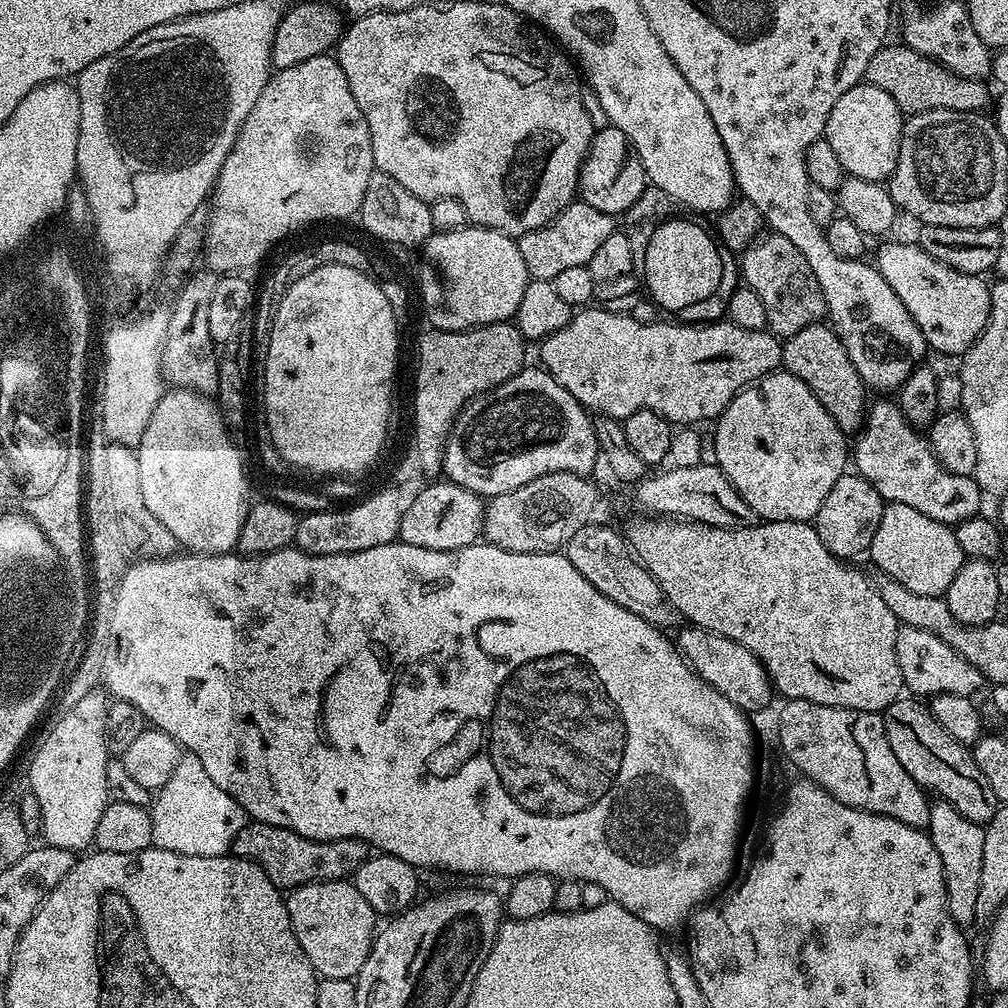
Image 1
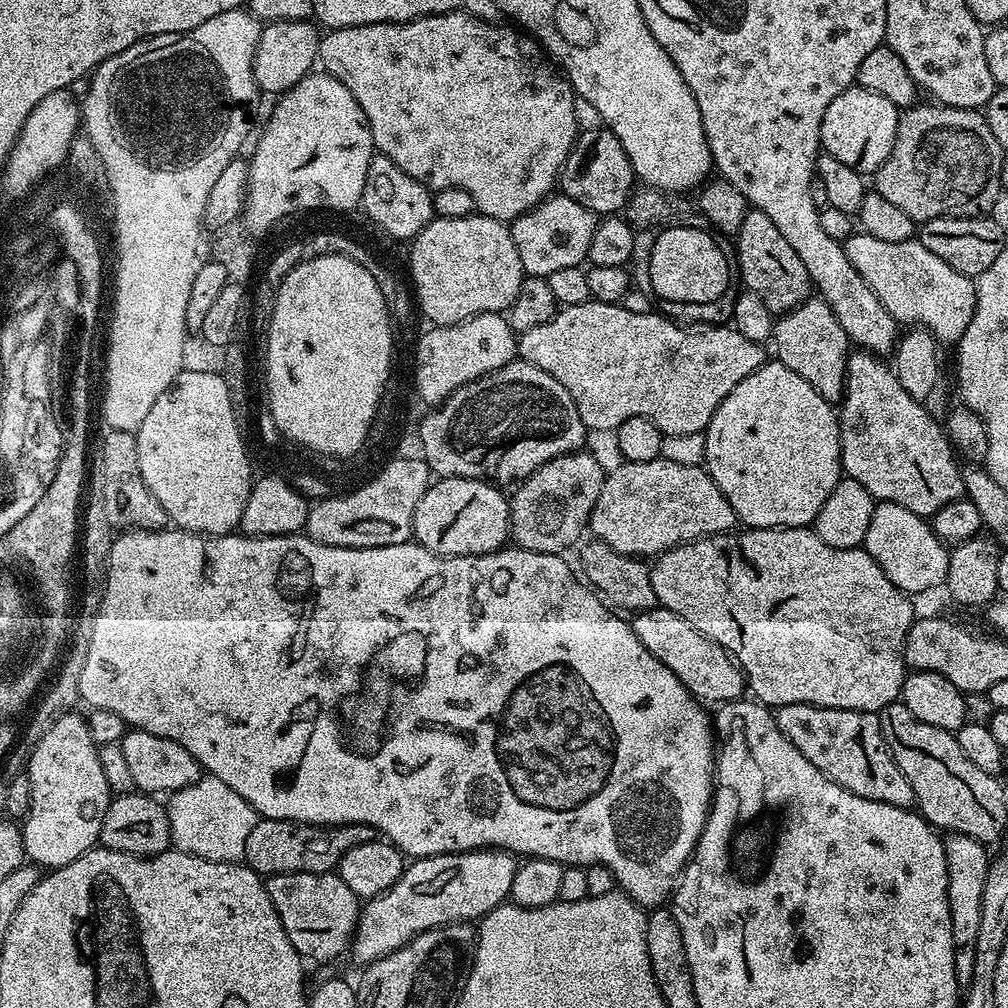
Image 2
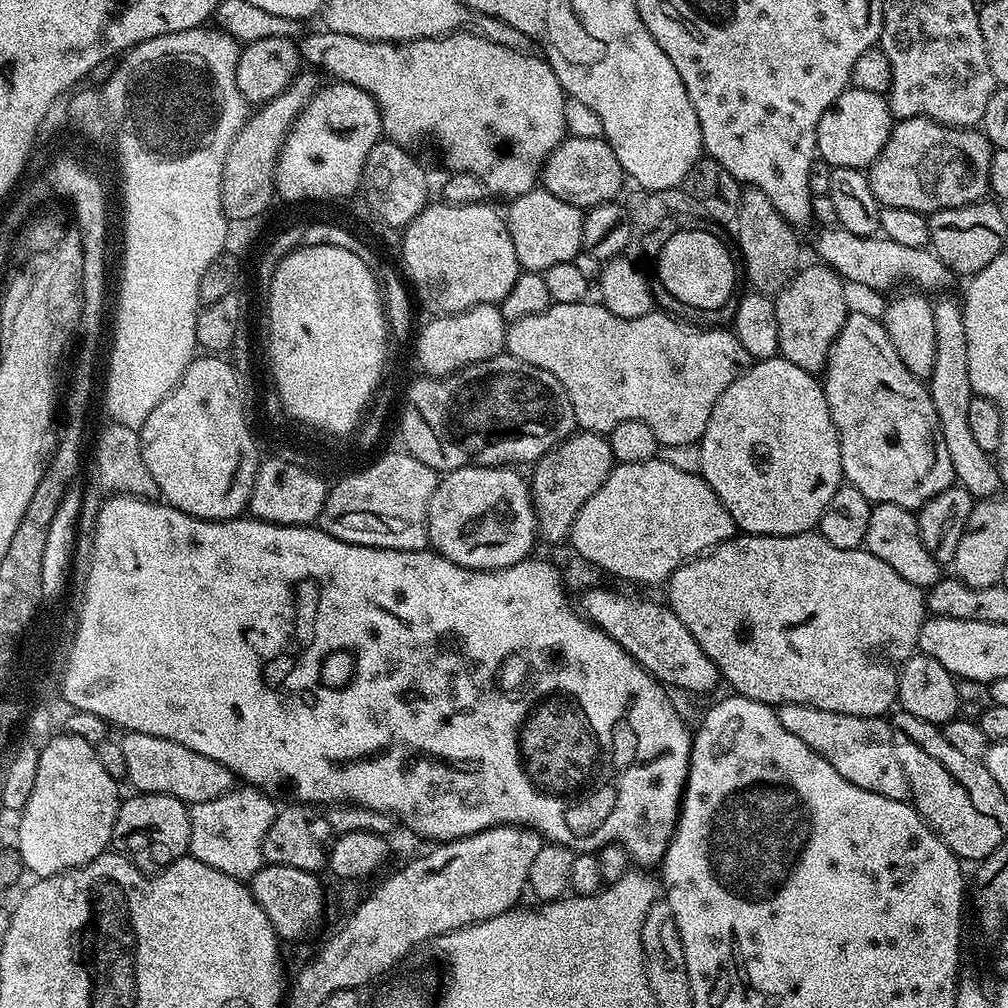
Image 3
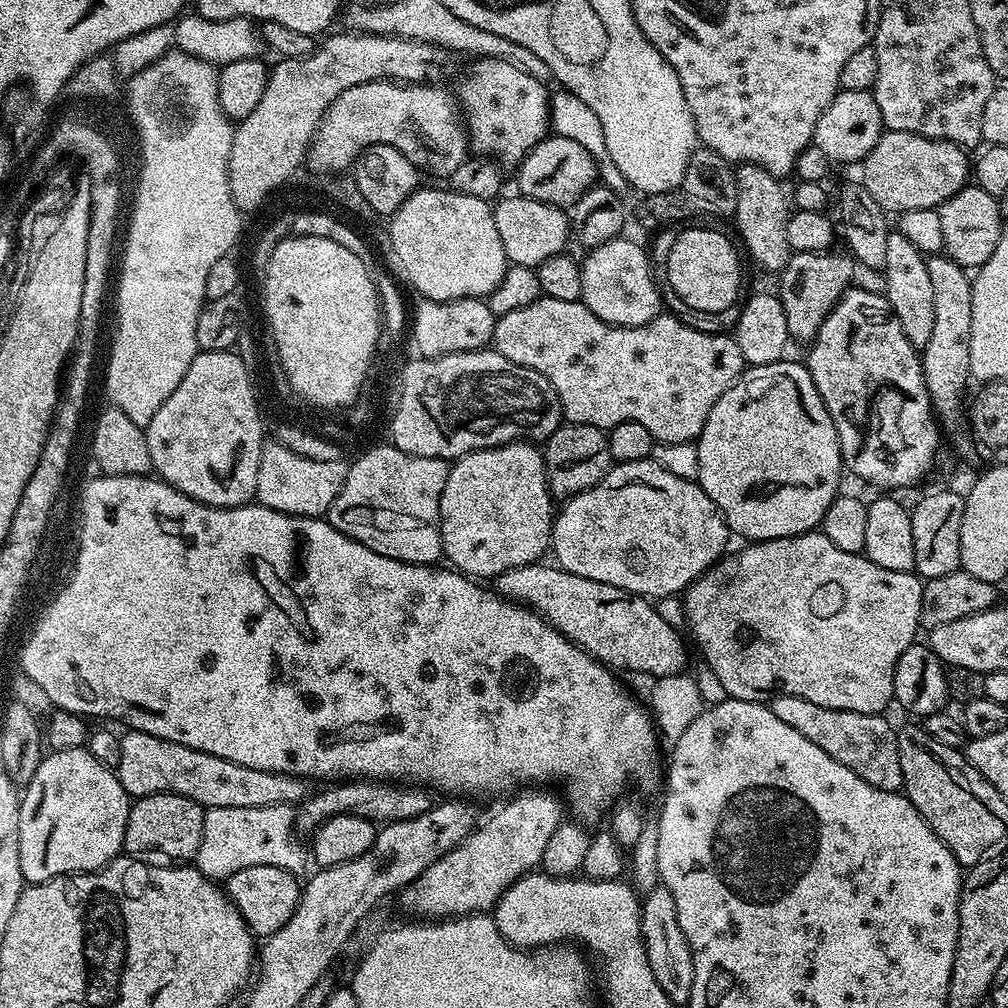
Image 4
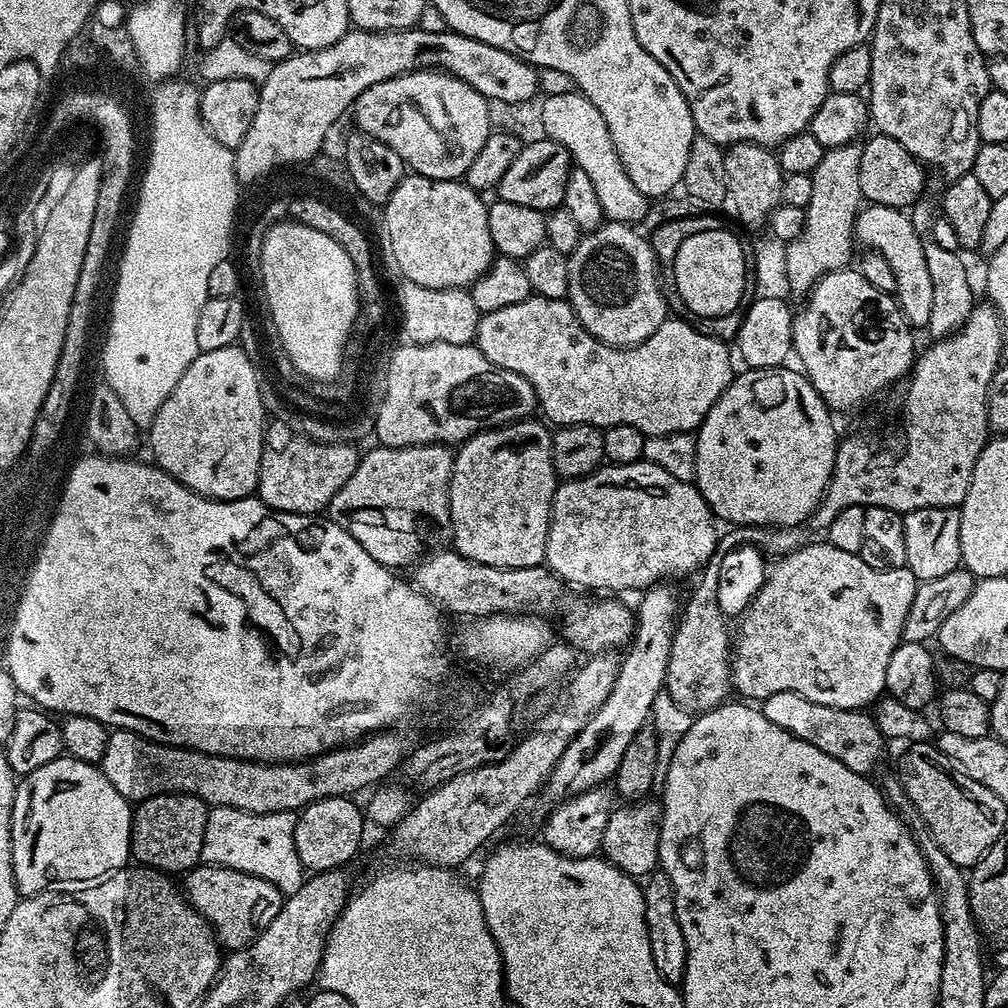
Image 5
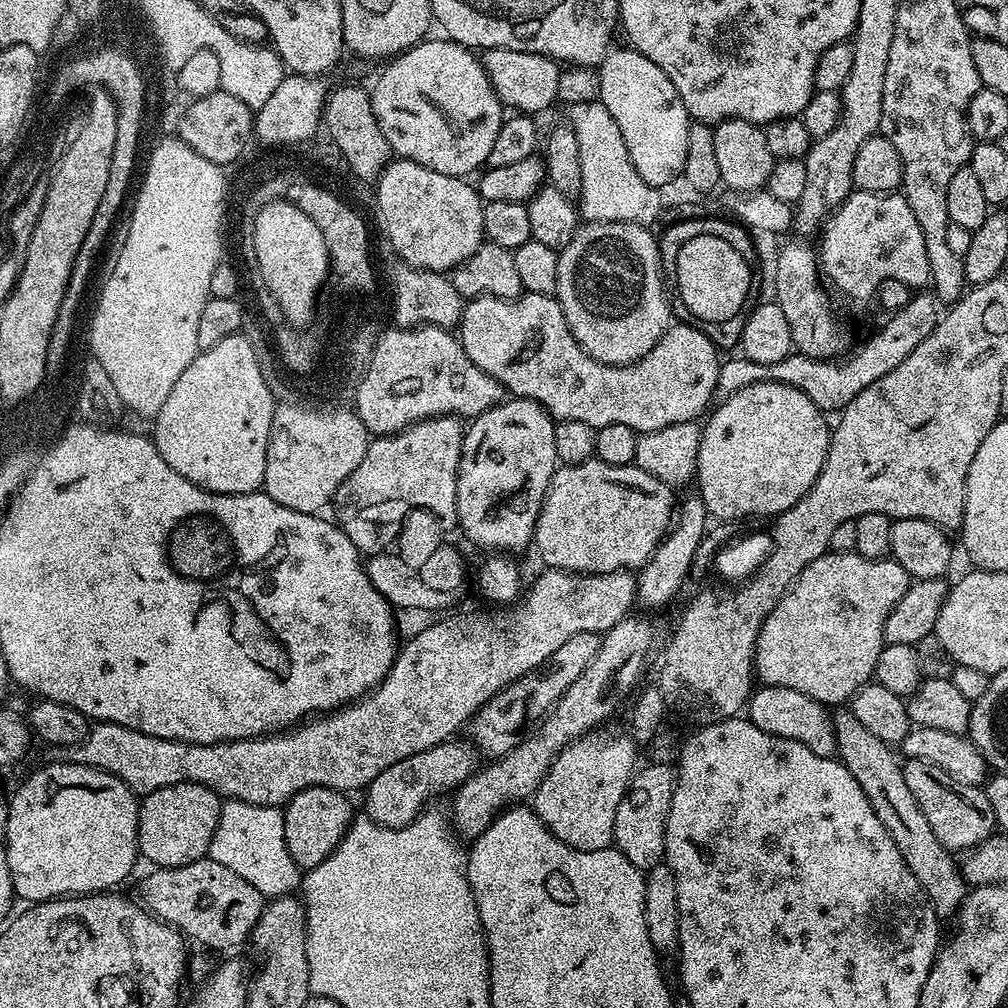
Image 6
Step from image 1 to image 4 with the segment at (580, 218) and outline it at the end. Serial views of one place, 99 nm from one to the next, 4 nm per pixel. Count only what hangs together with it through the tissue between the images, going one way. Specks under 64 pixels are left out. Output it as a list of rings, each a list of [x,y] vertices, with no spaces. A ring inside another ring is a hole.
[[[519,194],[506,196],[495,201],[492,213],[494,214],[494,226],[498,226],[498,238],[502,238],[502,250],[506,250],[509,265],[517,264],[535,269],[542,262],[546,262],[546,258],[561,255],[570,239],[569,213],[565,209],[554,207],[553,204],[532,200],[529,196]]]

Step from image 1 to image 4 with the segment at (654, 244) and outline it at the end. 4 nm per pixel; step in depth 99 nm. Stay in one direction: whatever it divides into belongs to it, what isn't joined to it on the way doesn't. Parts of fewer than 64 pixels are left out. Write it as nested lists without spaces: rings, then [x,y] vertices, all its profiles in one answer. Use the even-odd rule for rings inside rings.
[[[688,228],[673,242],[668,252],[668,284],[675,299],[708,312],[724,312],[726,306],[738,303],[741,299],[740,256],[733,237],[729,236],[712,228]]]

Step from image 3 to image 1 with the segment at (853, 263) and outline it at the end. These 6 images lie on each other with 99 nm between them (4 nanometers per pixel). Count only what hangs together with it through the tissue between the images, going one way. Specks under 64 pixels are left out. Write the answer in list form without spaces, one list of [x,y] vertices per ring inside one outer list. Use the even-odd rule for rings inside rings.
[[[919,243],[884,244],[876,252],[874,263],[902,306],[910,310],[910,318],[918,322],[924,341],[934,353],[963,357],[979,338],[990,318],[990,284],[983,275],[975,276],[954,270],[926,254]]]

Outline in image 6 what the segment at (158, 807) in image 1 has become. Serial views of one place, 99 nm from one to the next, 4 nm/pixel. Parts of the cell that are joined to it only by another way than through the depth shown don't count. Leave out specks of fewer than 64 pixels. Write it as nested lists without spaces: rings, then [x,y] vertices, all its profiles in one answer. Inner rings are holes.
[[[225,799],[220,806],[218,826],[208,847],[207,859],[222,862],[226,870],[234,870],[238,878],[246,878],[246,882],[250,882],[250,886],[254,886],[254,890],[266,898],[291,896],[302,884],[302,869],[296,865],[294,858],[290,858],[290,850],[286,850],[286,826],[283,811],[279,807],[267,808],[241,800]]]

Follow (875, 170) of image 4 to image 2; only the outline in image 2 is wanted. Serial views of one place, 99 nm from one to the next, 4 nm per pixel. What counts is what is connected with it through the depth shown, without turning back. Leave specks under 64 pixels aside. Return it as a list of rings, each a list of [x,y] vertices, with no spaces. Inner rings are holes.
[[[920,102],[901,111],[894,146],[890,150],[886,162],[882,162],[882,166],[874,174],[874,180],[876,180],[874,190],[878,194],[882,194],[882,198],[886,198],[886,202],[891,202],[894,206],[900,207],[901,210],[906,210],[906,214],[910,214],[910,218],[917,222],[938,218],[939,216],[988,216],[991,213],[991,208],[996,204],[996,199],[1001,199],[1002,196],[1000,191],[1000,171],[1002,170],[1002,158],[1004,155],[1006,155],[1006,149],[998,142],[998,138],[994,138],[988,121],[984,119],[979,111],[971,108],[945,108],[935,102]]]

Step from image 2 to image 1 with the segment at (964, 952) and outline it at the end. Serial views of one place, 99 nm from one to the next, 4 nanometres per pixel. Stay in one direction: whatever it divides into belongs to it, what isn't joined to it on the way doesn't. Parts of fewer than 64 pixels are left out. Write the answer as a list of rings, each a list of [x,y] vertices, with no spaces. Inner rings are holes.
[[[937,799],[930,807],[930,822],[926,829],[928,837],[932,840],[934,850],[938,850],[938,858],[942,858],[942,870],[946,882],[946,906],[950,910],[950,918],[961,926],[976,924],[976,911],[978,910],[978,886],[982,886],[982,846],[984,845],[984,828],[979,824],[970,822],[954,810],[945,800]]]

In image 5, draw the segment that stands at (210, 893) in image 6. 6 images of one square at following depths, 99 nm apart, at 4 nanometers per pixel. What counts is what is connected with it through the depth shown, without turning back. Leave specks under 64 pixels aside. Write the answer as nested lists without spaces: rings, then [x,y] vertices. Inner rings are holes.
[[[201,863],[191,869],[183,880],[182,891],[188,903],[194,911],[204,916],[216,933],[217,941],[228,950],[244,948],[254,942],[254,938],[258,938],[258,934],[266,930],[266,926],[270,926],[270,922],[274,922],[274,918],[278,918],[284,909],[286,898],[278,886],[266,882],[266,878],[242,874],[242,870]]]

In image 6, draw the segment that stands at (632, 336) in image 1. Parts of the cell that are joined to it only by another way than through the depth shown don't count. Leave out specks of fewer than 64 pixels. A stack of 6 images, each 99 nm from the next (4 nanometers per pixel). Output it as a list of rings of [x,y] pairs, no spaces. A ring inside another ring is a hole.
[[[533,292],[520,296],[516,300],[499,300],[493,296],[479,296],[476,300],[467,301],[464,305],[464,312],[460,315],[458,339],[460,345],[466,350],[470,362],[474,362],[474,366],[478,366],[486,374],[490,374],[490,378],[497,380],[513,397],[538,402],[548,412],[549,416],[557,421],[573,420],[574,422],[586,422],[595,429],[602,426],[621,424],[622,426],[630,426],[637,434],[662,430],[662,426],[674,426],[674,422],[699,421],[709,411],[710,405],[713,403],[716,395],[716,383],[718,382],[718,370],[722,363],[722,356],[716,345],[713,344],[710,338],[706,338],[706,334],[701,332],[699,327],[693,326],[688,322],[676,322],[664,331],[660,341],[642,359],[636,360],[632,364],[603,364],[582,350],[582,346],[576,341],[570,329],[568,329],[568,323],[562,314],[562,306],[557,302],[555,295],[543,296]]]

